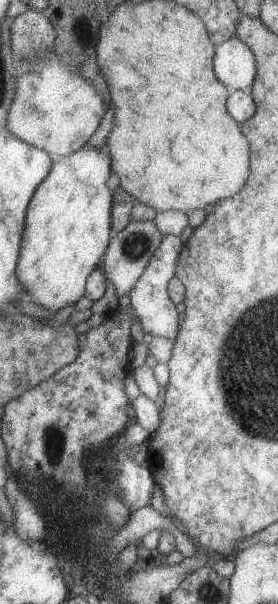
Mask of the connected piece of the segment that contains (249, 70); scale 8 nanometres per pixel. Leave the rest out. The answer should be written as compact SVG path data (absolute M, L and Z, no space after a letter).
M239 37L216 46L214 68L217 77L231 92L250 91L258 75L255 52Z

